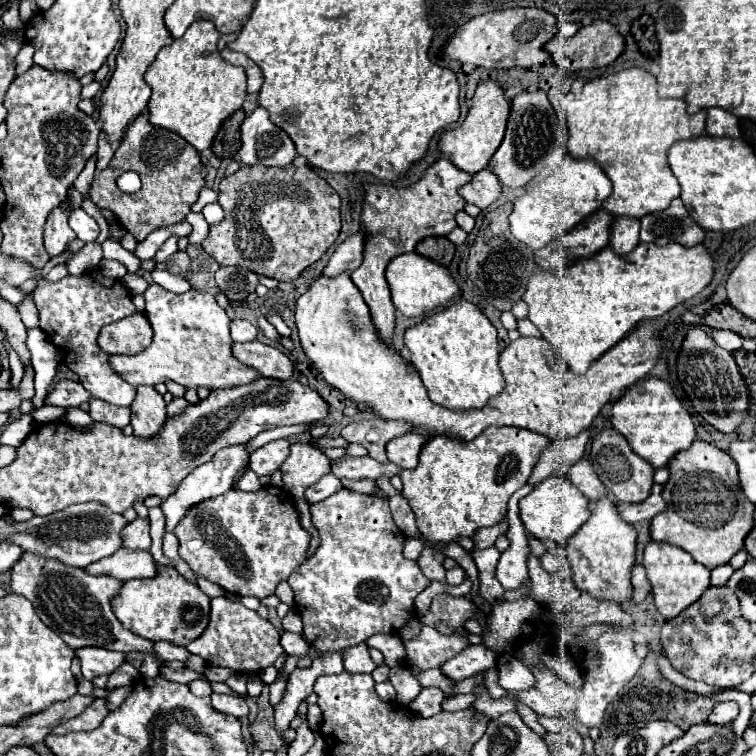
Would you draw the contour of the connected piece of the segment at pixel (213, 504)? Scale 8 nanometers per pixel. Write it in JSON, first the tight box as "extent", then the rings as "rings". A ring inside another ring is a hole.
{"extent":[174,486,312,600],"rings":[[[274,486],[260,488],[256,492],[242,492],[232,488],[226,494],[200,502],[196,504],[196,508],[190,508],[186,512],[184,520],[180,520],[180,524],[174,528],[174,534],[180,540],[180,556],[192,566],[196,574],[218,584],[226,592],[238,596],[256,596],[260,600],[272,596],[276,586],[280,582],[286,582],[288,576],[304,564],[312,542],[310,532],[300,524],[294,502],[286,500],[280,488]]]}

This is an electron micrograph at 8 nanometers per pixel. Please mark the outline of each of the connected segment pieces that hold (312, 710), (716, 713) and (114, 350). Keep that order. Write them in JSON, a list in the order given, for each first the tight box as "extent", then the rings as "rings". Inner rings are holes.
[{"extent":[306,704,322,730],"rings":[[[310,704],[306,716],[308,716],[308,726],[310,726],[312,730],[318,730],[318,726],[320,726],[320,716],[322,716],[320,706],[318,706],[318,704]]]},{"extent":[708,702,738,724],"rings":[[[720,702],[708,716],[710,724],[728,724],[738,716],[738,704],[736,702]]]},{"extent":[98,312,152,354],"rings":[[[144,312],[104,326],[98,336],[98,346],[106,354],[138,354],[148,344],[152,344],[152,326]]]}]

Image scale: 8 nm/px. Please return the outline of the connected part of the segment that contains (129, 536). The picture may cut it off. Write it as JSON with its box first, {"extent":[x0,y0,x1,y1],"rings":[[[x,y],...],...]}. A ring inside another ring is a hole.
{"extent":[122,518,150,550],"rings":[[[136,518],[132,524],[124,526],[122,530],[122,546],[134,550],[148,550],[150,548],[150,524],[144,518]]]}

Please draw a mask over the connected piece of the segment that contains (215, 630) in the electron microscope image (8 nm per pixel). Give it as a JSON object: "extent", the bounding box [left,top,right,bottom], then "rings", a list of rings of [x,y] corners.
{"extent":[186,596,284,672],"rings":[[[226,596],[212,598],[210,622],[206,630],[186,648],[192,654],[198,654],[210,666],[228,666],[236,672],[260,672],[284,654],[284,648],[280,644],[280,632],[272,626],[272,622],[258,616],[258,612],[248,610],[244,604],[228,600]]]}

